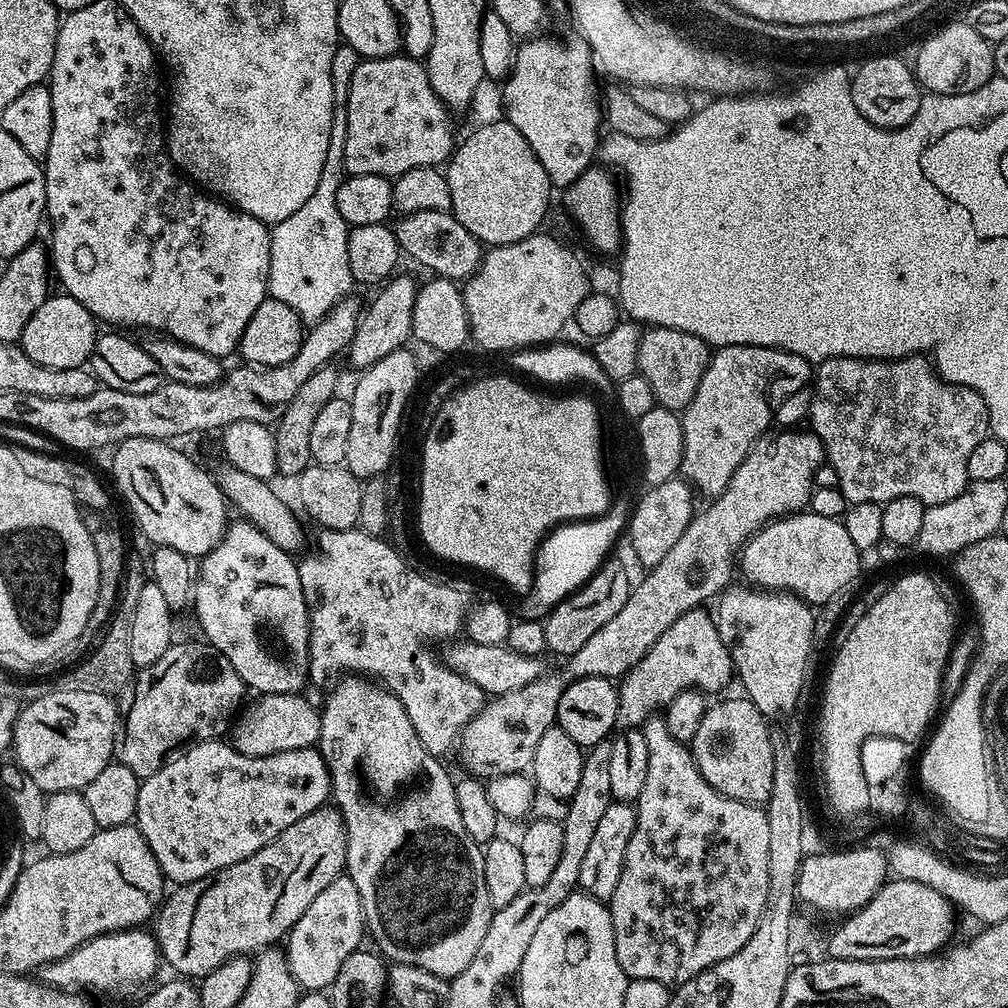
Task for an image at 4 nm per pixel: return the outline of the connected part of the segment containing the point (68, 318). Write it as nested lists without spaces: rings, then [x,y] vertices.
[[[67,294],[59,295],[49,295],[42,306],[38,306],[34,314],[30,314],[20,335],[18,347],[35,364],[57,368],[63,372],[80,370],[91,361],[98,335],[98,321],[90,314],[90,310],[86,310],[86,306],[82,306],[82,302]]]

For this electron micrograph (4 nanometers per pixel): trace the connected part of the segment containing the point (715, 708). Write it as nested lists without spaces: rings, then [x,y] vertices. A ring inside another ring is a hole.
[[[739,699],[724,700],[721,704],[713,703],[704,711],[702,722],[698,722],[698,730],[690,741],[690,751],[702,778],[706,778],[706,782],[710,782],[714,790],[743,804],[764,806],[767,805],[770,790],[774,787],[774,750],[770,746],[770,725],[751,700]]]

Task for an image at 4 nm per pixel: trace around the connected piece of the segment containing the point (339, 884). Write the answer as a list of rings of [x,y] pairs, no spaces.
[[[342,874],[329,886],[318,894],[311,902],[309,909],[302,914],[302,918],[295,923],[294,927],[288,933],[284,942],[284,953],[290,966],[291,973],[297,984],[305,991],[325,991],[332,985],[336,978],[341,963],[361,947],[360,939],[365,939],[366,925],[364,923],[364,911],[362,910],[362,898],[358,898],[358,888],[353,880]]]

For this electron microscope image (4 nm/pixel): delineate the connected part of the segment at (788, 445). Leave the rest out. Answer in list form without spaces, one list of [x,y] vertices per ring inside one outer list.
[[[805,430],[805,432],[780,432],[773,438],[769,444],[765,442],[757,442],[750,451],[746,454],[746,458],[742,462],[742,466],[738,466],[738,470],[734,472],[730,478],[730,482],[726,486],[726,490],[720,495],[715,497],[711,501],[712,504],[704,513],[702,511],[699,514],[694,515],[689,525],[686,526],[685,532],[678,542],[674,543],[674,546],[667,551],[666,556],[662,562],[658,562],[657,565],[652,567],[647,574],[640,580],[640,585],[633,587],[628,593],[626,602],[622,606],[622,610],[618,610],[618,614],[614,614],[614,618],[610,618],[610,622],[606,622],[606,626],[601,626],[595,634],[586,642],[586,646],[582,646],[582,650],[578,650],[572,656],[567,657],[563,661],[564,668],[560,668],[557,672],[549,671],[547,674],[540,676],[534,682],[530,682],[530,686],[522,686],[522,690],[510,690],[510,694],[502,694],[501,696],[493,696],[485,703],[483,710],[474,717],[467,726],[465,726],[463,733],[458,741],[459,751],[464,751],[464,768],[469,777],[472,778],[491,778],[494,776],[505,776],[506,774],[514,774],[519,772],[521,774],[527,773],[532,766],[532,759],[534,758],[534,750],[538,747],[538,742],[542,739],[542,734],[546,734],[546,730],[550,730],[556,724],[556,715],[558,714],[558,702],[562,698],[562,694],[567,690],[570,684],[573,684],[576,680],[581,680],[587,676],[601,676],[607,680],[615,681],[617,678],[623,678],[634,666],[638,666],[638,662],[642,662],[642,658],[650,650],[650,646],[654,646],[654,642],[658,638],[662,638],[662,634],[666,634],[666,630],[670,630],[670,626],[674,626],[674,622],[678,622],[678,618],[682,614],[686,614],[692,608],[699,608],[707,605],[707,600],[715,601],[717,597],[721,595],[733,583],[732,580],[732,568],[737,567],[738,553],[747,544],[748,539],[754,535],[755,532],[759,532],[767,524],[772,523],[773,520],[782,516],[791,516],[794,512],[807,509],[809,507],[808,499],[812,496],[812,479],[816,476],[816,471],[819,470],[820,464],[825,463],[826,457],[824,454],[824,447],[819,438],[815,436],[811,431]]]

